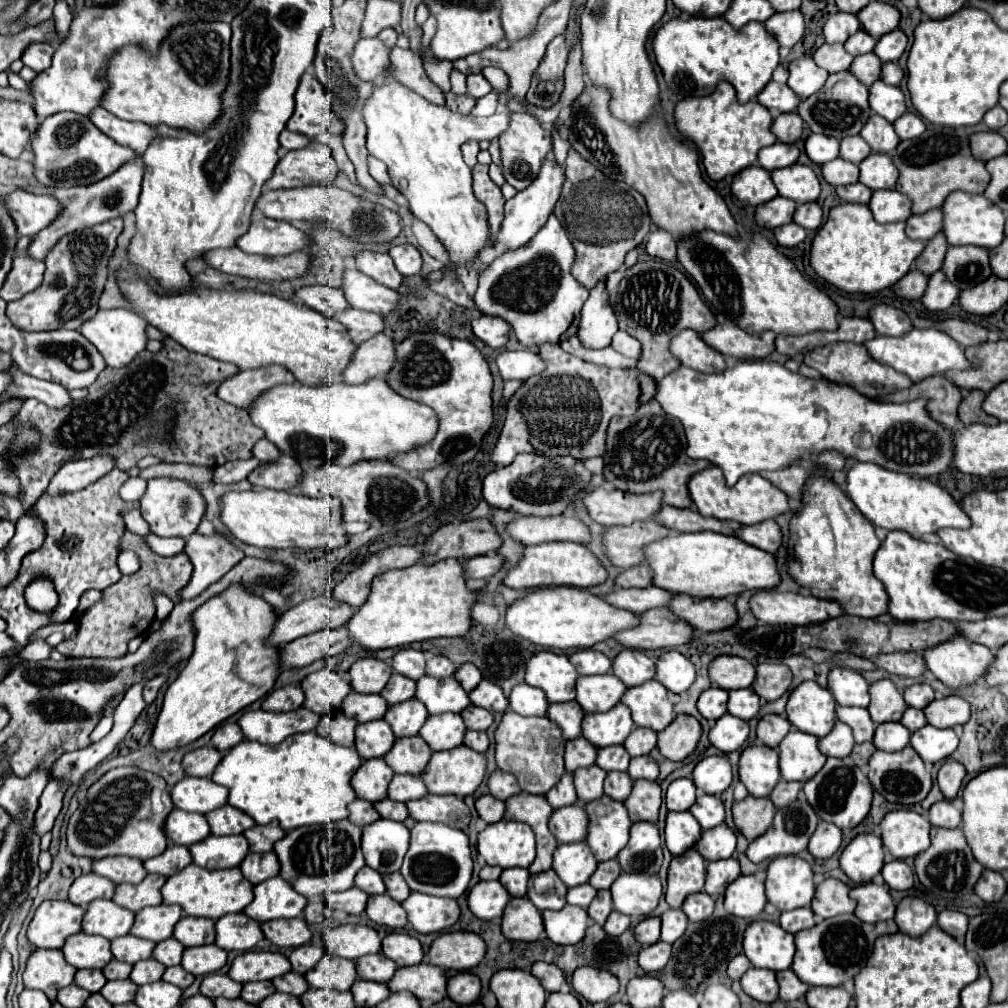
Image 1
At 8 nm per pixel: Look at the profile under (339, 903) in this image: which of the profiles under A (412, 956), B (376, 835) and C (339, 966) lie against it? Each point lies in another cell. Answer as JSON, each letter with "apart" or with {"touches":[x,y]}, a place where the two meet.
{"A":"apart","B":"apart","C":"apart"}

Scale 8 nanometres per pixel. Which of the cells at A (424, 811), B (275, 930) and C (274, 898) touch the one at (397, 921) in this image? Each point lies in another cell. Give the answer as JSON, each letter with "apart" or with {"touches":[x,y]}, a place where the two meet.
{"A":"apart","B":"apart","C":"apart"}

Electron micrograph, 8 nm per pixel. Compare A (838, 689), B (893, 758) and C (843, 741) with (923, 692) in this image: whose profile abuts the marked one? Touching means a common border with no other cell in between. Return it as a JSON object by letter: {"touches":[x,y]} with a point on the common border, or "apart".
{"A":"apart","B":"apart","C":"apart"}

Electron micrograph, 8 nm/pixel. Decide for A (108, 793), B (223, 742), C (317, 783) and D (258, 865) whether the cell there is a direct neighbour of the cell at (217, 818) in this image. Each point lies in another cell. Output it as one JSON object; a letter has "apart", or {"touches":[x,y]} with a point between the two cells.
{"A":"apart","B":"apart","C":{"touches":[242,811]},"D":"apart"}

